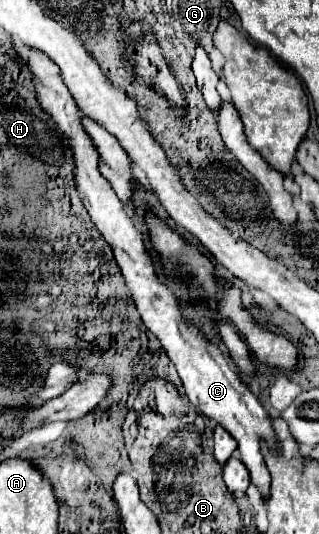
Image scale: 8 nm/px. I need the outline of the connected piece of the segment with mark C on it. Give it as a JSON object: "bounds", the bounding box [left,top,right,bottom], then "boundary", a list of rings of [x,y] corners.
{"bounds":[16,45,274,497],"boundary":[[[16,45],[16,53],[32,71],[32,85],[36,91],[36,101],[42,107],[46,115],[58,125],[60,133],[66,137],[70,149],[72,149],[72,165],[74,165],[74,181],[76,189],[80,193],[80,199],[84,207],[88,209],[92,221],[108,241],[108,245],[114,251],[116,263],[126,279],[126,285],[132,291],[132,297],[136,301],[136,307],[140,311],[140,317],[144,325],[160,339],[164,351],[176,365],[176,371],[182,379],[182,385],[186,389],[188,399],[192,405],[206,417],[216,419],[218,425],[222,425],[238,443],[238,449],[242,453],[242,463],[248,467],[254,483],[260,487],[262,497],[268,497],[270,491],[270,473],[264,465],[262,453],[260,453],[260,437],[266,437],[270,445],[274,445],[274,429],[270,423],[268,413],[260,405],[260,401],[250,393],[250,389],[240,381],[236,367],[222,355],[218,345],[212,345],[204,339],[200,329],[196,325],[190,325],[178,307],[178,297],[158,279],[154,273],[152,257],[146,251],[142,233],[134,227],[130,215],[124,211],[122,201],[118,201],[118,195],[106,183],[106,179],[98,171],[98,153],[94,151],[92,141],[88,139],[86,131],[80,125],[80,111],[76,101],[72,99],[68,87],[64,85],[58,67],[42,53],[40,49],[26,49],[26,45]]]}

